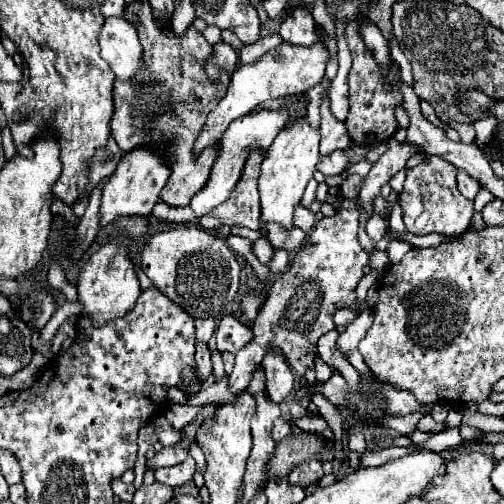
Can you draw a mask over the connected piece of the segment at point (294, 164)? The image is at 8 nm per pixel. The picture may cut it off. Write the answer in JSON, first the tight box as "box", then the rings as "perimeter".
{"box":[259,118,321,228],"perimeter":[[[301,118],[299,122],[293,122],[291,126],[283,128],[277,134],[275,142],[267,150],[267,156],[265,156],[263,166],[261,166],[261,176],[259,176],[261,224],[277,222],[277,224],[283,224],[285,228],[293,228],[295,206],[301,202],[305,186],[313,178],[315,166],[321,158],[319,140],[321,140],[319,130],[315,130],[307,122],[307,118]]]}

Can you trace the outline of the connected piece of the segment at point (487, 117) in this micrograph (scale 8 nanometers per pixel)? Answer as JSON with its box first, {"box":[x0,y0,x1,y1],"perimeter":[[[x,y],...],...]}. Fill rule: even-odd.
{"box":[473,113,497,147],"perimeter":[[[486,113],[473,124],[476,131],[475,141],[479,147],[489,142],[496,125],[497,119],[493,115]]]}

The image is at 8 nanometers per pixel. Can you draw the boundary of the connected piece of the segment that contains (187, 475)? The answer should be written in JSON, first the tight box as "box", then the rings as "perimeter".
{"box":[155,456,195,488],"perimeter":[[[187,456],[185,462],[181,462],[173,468],[155,470],[155,480],[161,484],[167,484],[171,488],[177,488],[177,486],[183,486],[185,482],[189,482],[193,478],[193,472],[195,472],[195,462],[193,462],[193,458]]]}

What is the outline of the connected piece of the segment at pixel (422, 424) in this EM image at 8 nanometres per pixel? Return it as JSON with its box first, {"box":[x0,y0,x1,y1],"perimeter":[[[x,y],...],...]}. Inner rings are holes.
{"box":[415,414,446,434],"perimeter":[[[427,414],[427,416],[423,416],[423,418],[421,418],[419,422],[417,422],[417,426],[415,426],[415,430],[419,430],[419,432],[431,432],[431,434],[440,433],[445,429],[446,427],[444,423],[435,422],[431,414]]]}

